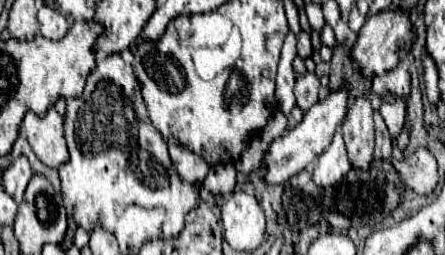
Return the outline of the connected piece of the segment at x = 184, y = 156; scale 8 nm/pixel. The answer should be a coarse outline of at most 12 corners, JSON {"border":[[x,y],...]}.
{"border":[[169,140],[181,180],[201,184],[209,172],[207,162],[193,150]]}

